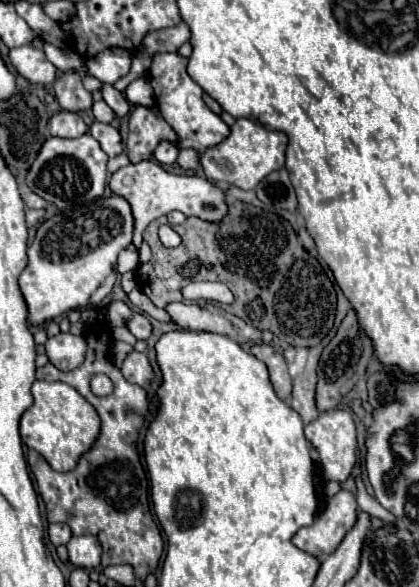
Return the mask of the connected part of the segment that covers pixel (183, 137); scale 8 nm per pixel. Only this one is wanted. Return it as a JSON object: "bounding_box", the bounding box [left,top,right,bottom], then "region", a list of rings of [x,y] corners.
{"bounding_box":[148,52,230,154],"region":[[[162,52],[162,54],[154,54],[152,56],[152,64],[148,70],[148,82],[154,90],[156,96],[156,106],[162,114],[162,118],[174,128],[176,132],[176,148],[184,150],[184,148],[192,148],[198,154],[202,154],[204,150],[220,144],[222,140],[228,138],[230,128],[224,124],[224,120],[214,114],[202,100],[202,88],[188,76],[186,72],[188,66],[188,58],[180,56],[178,52]]]}

